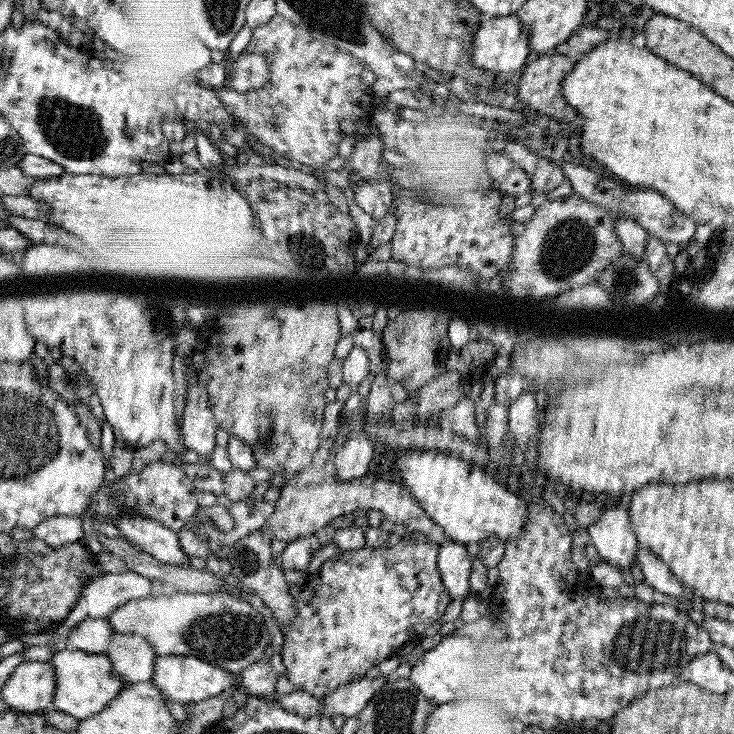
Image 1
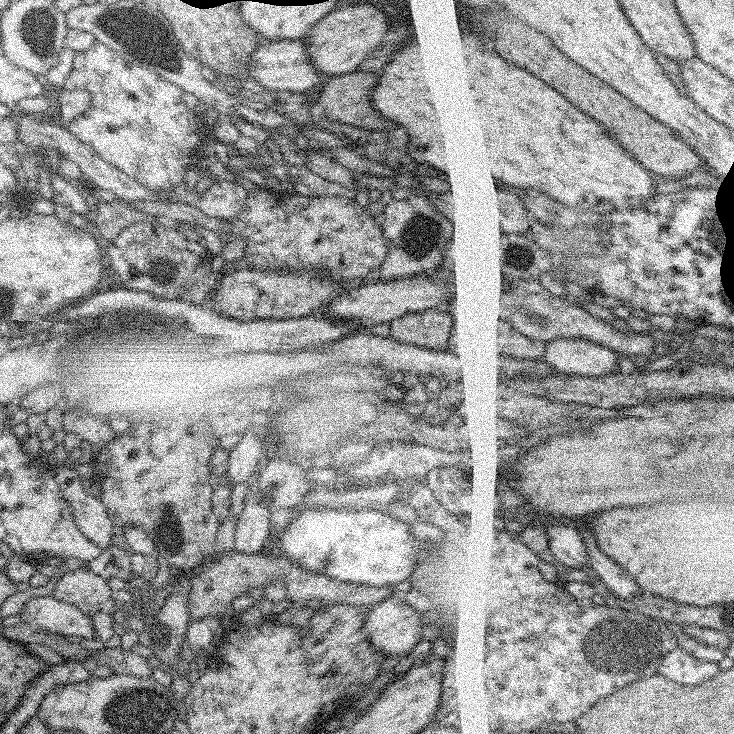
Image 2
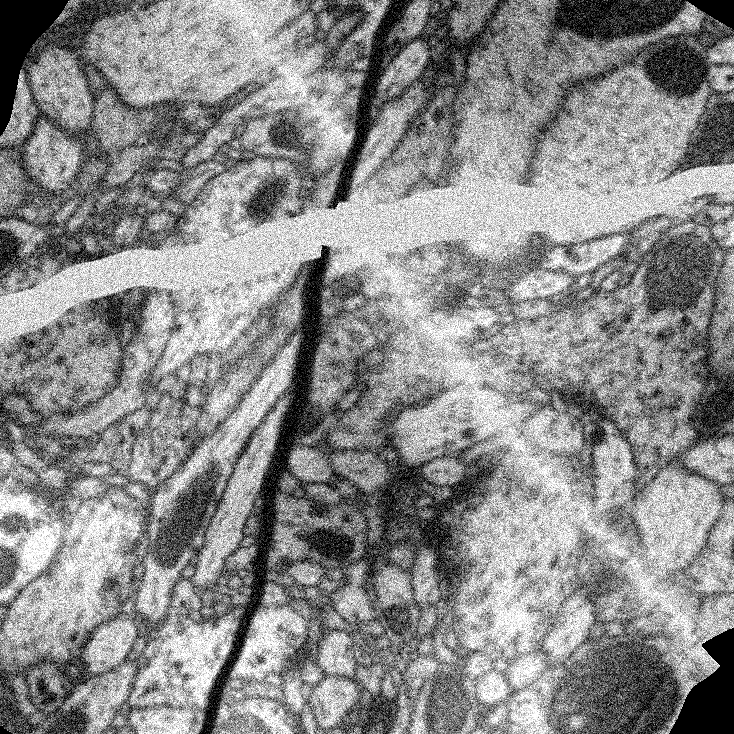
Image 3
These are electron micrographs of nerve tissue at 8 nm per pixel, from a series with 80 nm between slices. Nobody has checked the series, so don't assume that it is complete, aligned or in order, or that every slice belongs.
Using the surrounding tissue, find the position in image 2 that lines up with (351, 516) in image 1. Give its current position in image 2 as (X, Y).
(253, 597)

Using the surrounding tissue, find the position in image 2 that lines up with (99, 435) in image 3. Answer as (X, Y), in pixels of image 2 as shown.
(110, 196)

